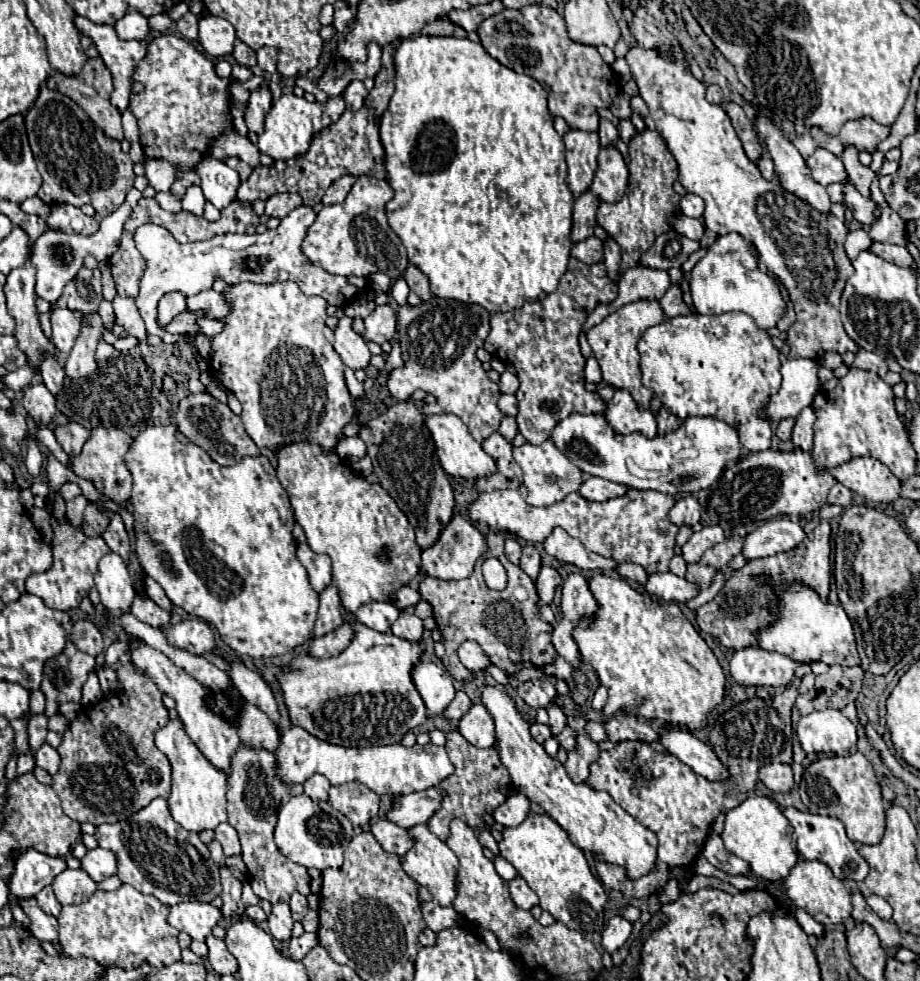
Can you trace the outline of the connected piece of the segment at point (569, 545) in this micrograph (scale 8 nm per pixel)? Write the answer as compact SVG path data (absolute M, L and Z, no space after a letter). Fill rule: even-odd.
M553 528L553 532L543 540L543 550L549 556L555 556L559 562L575 564L581 570L613 570L615 560L607 560L595 552L587 552L583 544L571 538L563 528Z

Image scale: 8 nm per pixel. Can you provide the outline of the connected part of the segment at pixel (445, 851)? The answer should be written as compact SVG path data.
M415 826L409 828L409 832L411 836L415 836L415 844L411 852L403 856L403 870L433 894L435 904L451 906L457 896L457 868L459 868L457 856L451 852L451 848L445 842L435 840L435 836L427 832L427 826Z

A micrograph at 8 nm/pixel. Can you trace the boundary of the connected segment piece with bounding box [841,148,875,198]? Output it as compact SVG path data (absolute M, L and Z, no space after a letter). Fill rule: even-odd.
M847 148L843 154L841 154L841 160L847 168L847 174L849 174L849 180L851 184L867 198L871 198L871 182L875 178L875 172L869 168L869 166L863 166L857 158L857 150L855 148Z

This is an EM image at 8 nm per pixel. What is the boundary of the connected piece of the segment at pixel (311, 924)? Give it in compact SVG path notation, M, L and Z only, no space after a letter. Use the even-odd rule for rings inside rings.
M309 910L302 920L302 925L306 932L317 932L319 927L319 914L317 911Z

